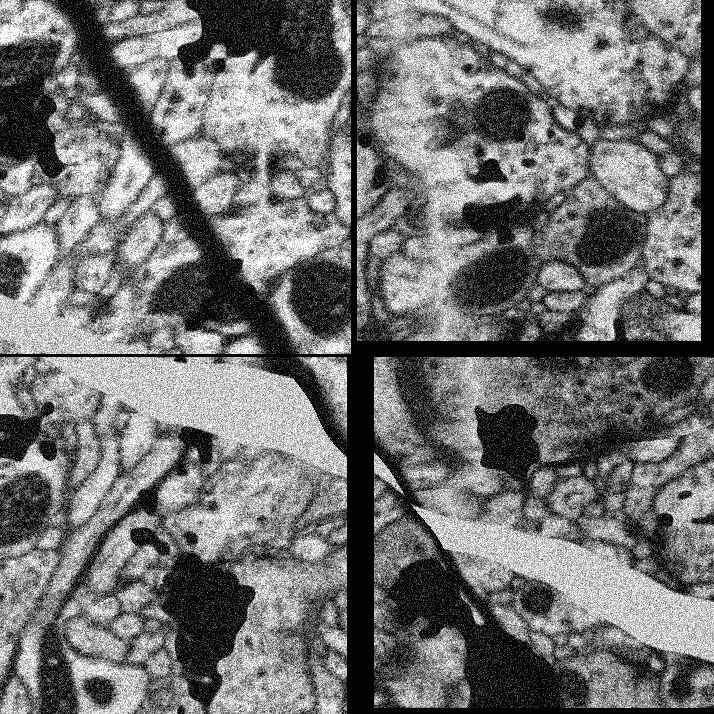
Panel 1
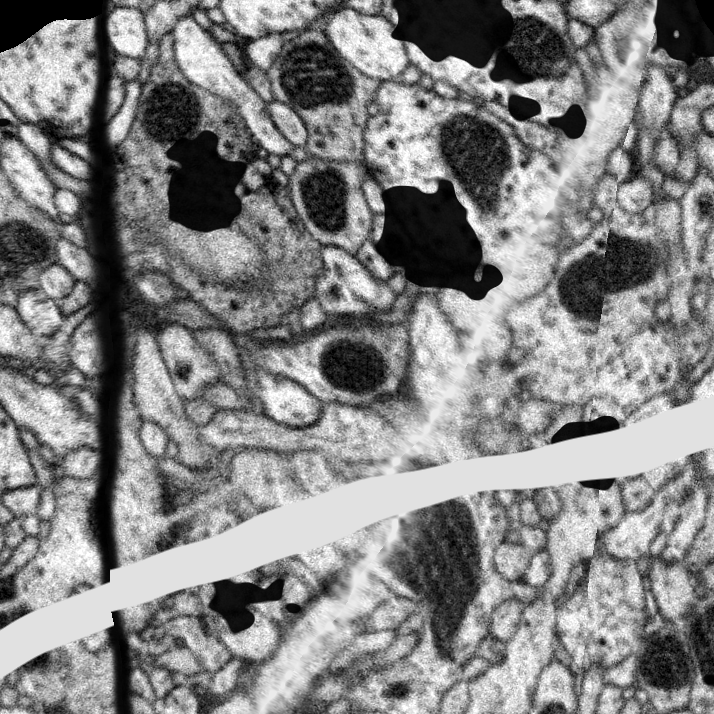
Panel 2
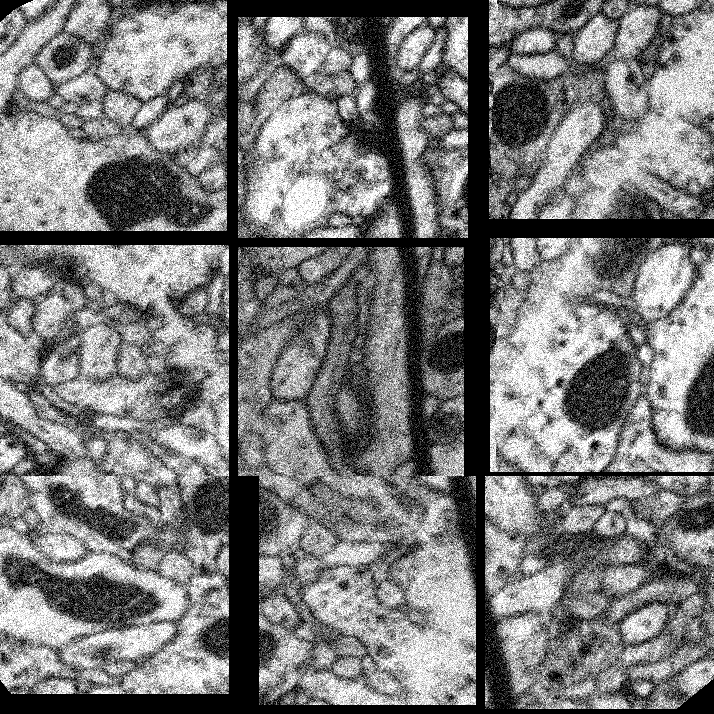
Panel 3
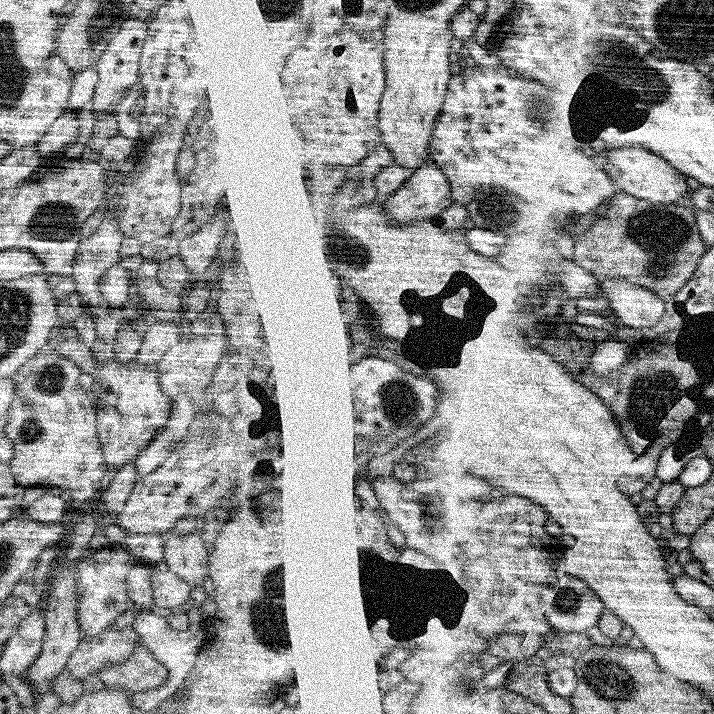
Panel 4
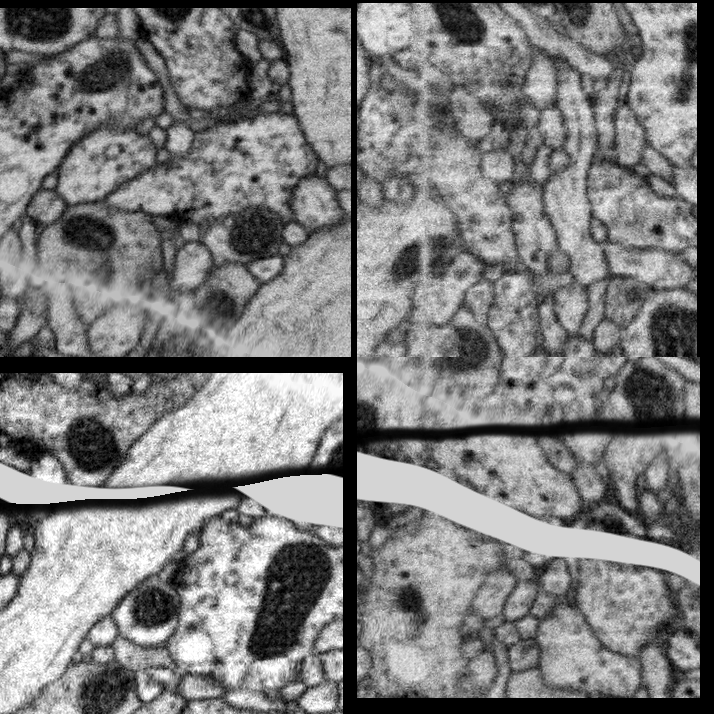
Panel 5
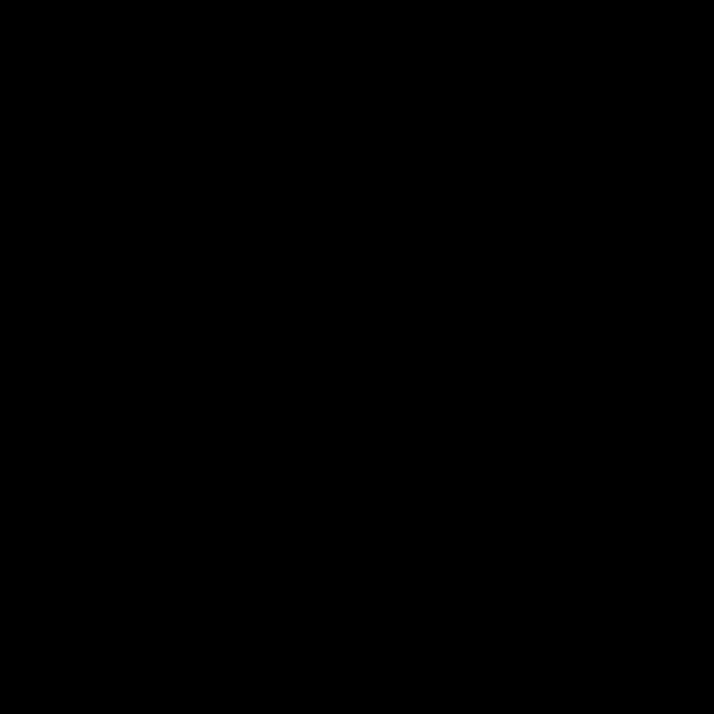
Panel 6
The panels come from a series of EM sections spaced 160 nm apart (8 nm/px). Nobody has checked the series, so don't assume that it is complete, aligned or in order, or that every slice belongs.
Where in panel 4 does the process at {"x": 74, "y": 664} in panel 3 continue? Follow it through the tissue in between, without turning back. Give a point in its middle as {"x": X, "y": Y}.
{"x": 12, "y": 263}

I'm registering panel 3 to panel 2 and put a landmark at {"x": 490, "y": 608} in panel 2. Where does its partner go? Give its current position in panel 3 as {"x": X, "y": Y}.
{"x": 189, "y": 557}

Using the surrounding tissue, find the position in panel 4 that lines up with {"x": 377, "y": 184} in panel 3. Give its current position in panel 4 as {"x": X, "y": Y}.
{"x": 532, "y": 508}

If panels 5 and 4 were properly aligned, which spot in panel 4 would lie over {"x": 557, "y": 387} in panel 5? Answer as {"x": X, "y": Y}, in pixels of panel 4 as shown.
{"x": 122, "y": 385}

